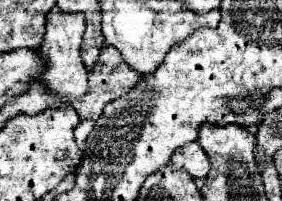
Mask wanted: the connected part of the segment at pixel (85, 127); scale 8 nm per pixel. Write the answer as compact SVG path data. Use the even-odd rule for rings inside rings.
M88 119L88 121L80 121L78 127L74 129L76 143L78 143L78 147L80 147L82 151L86 149L86 139L88 139L88 135L90 135L92 129L94 129L94 121L92 121L92 119Z

